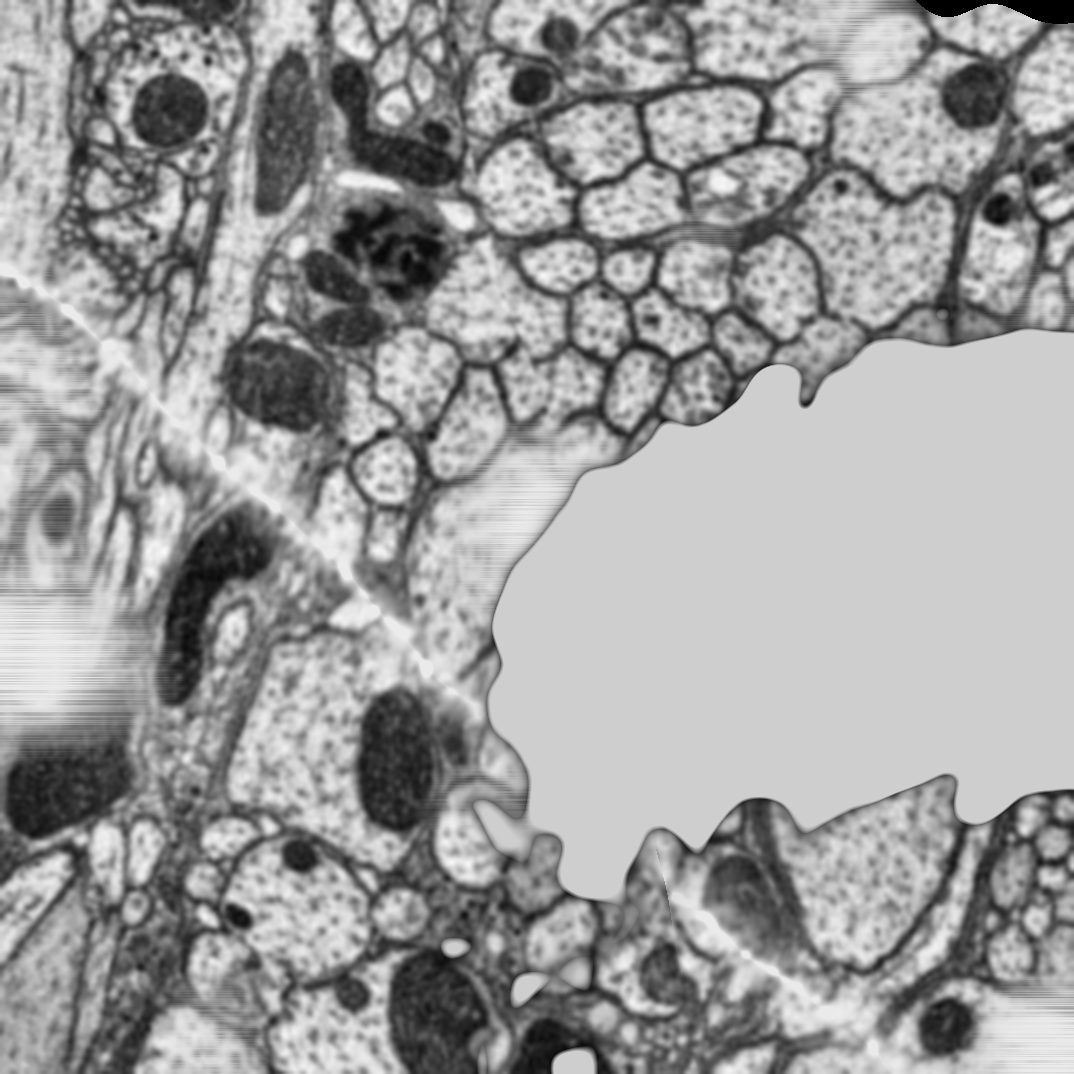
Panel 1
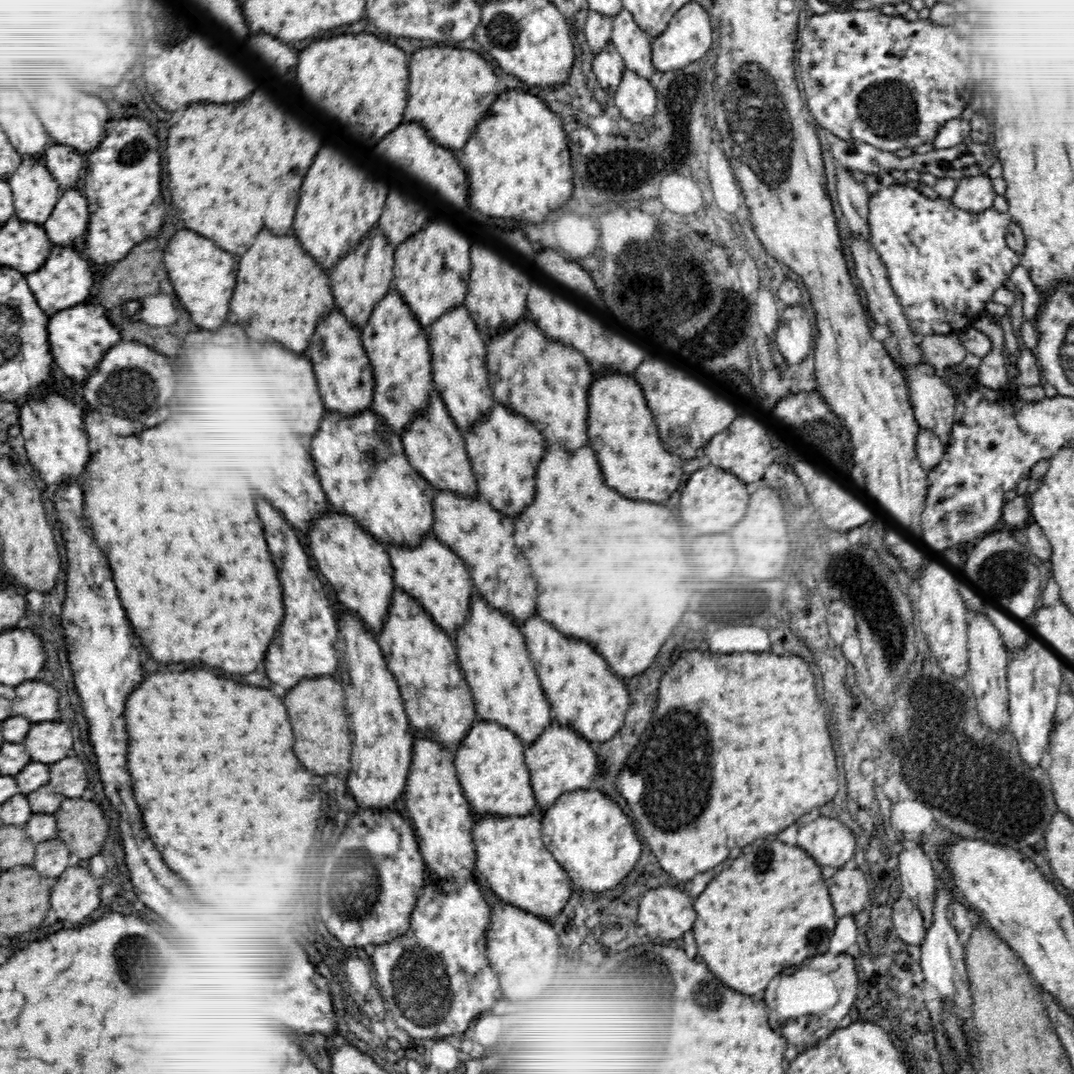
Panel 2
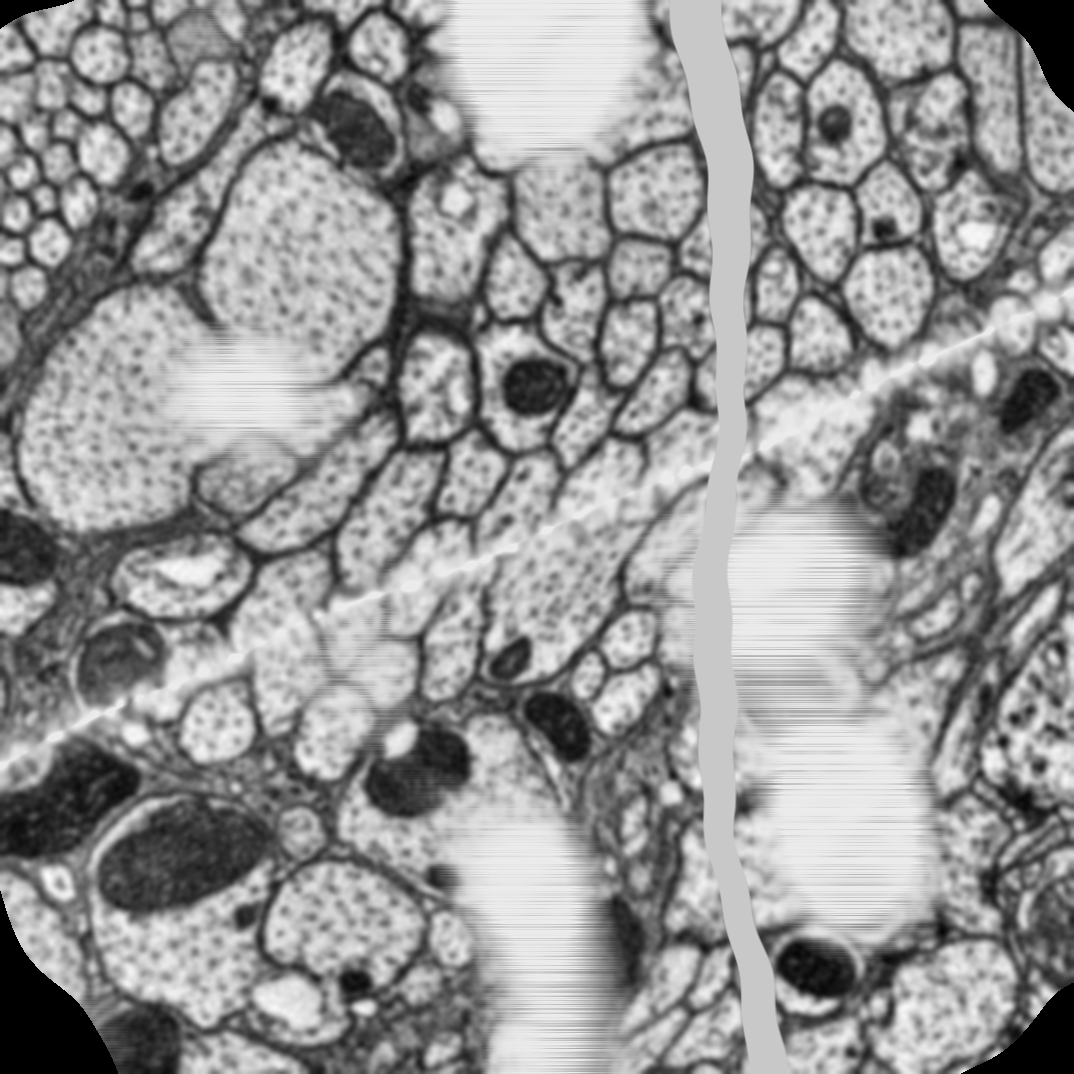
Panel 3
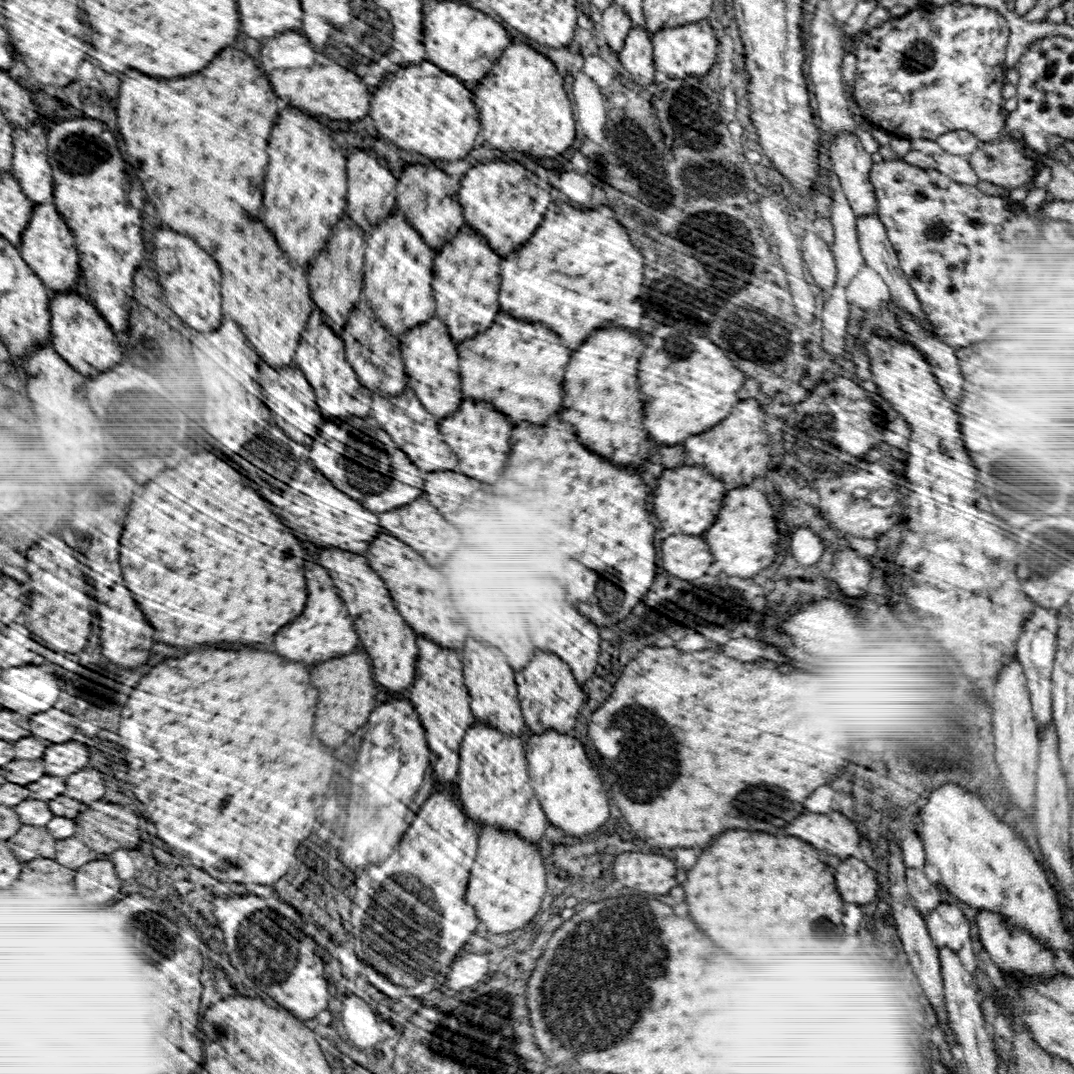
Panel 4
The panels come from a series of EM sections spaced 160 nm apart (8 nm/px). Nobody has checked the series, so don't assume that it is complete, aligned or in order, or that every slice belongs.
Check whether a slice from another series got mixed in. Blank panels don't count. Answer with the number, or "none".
none

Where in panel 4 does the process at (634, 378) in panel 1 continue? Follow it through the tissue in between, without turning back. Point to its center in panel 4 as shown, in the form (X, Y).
(431, 364)

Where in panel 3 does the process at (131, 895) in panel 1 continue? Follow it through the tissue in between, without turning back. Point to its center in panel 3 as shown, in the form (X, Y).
(446, 1046)

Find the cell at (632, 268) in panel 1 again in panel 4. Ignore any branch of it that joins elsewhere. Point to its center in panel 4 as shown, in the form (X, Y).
(429, 199)

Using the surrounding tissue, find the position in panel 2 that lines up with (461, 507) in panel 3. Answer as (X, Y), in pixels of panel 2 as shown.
(452, 580)

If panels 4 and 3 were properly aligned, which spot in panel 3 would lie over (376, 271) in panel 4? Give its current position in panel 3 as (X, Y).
(689, 277)

